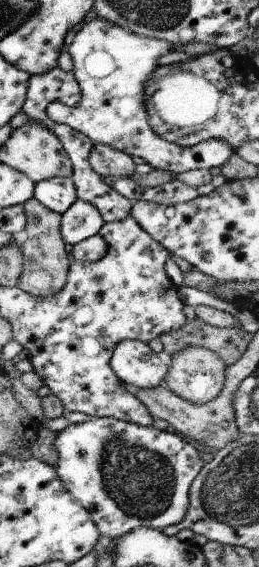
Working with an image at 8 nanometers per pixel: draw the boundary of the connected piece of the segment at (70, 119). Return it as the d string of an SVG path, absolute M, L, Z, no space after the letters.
M89 17L68 39L68 54L72 58L71 73L80 89L80 100L76 106L66 106L62 103L50 103L45 108L46 116L56 123L67 125L76 132L82 133L94 144L106 144L128 156L141 158L153 169L168 170L172 173L183 173L189 170L209 170L214 166L224 164L234 152L223 140L205 140L196 146L184 147L166 142L161 136L156 136L148 126L148 116L144 108L144 84L150 72L156 68L156 60L162 54L171 52L172 45L165 40L146 38L139 34L124 30L115 24L109 24L104 19Z

